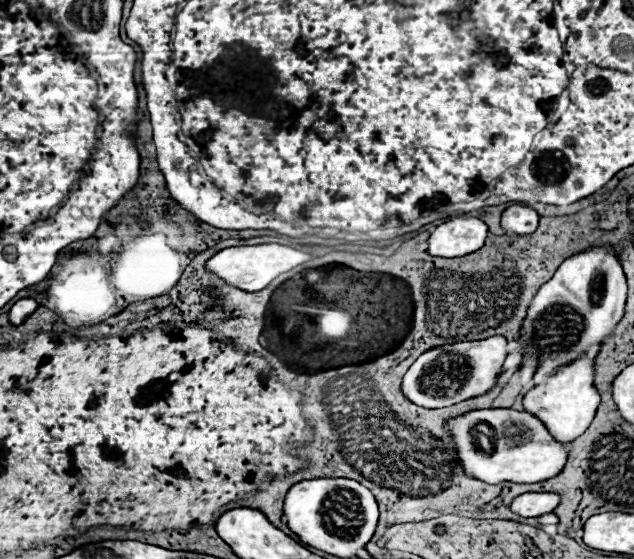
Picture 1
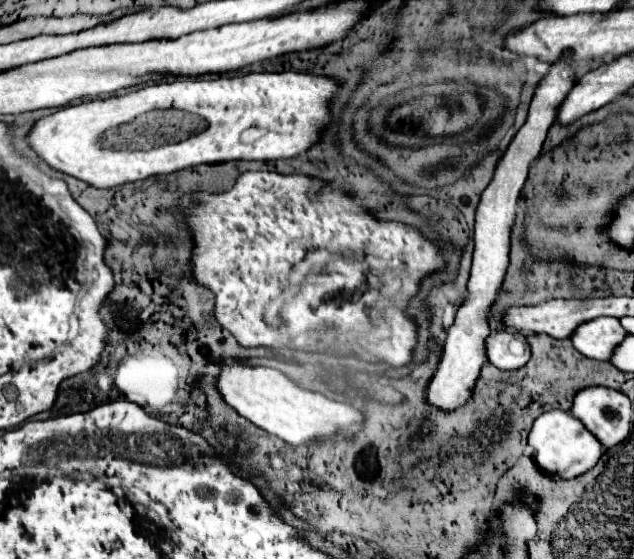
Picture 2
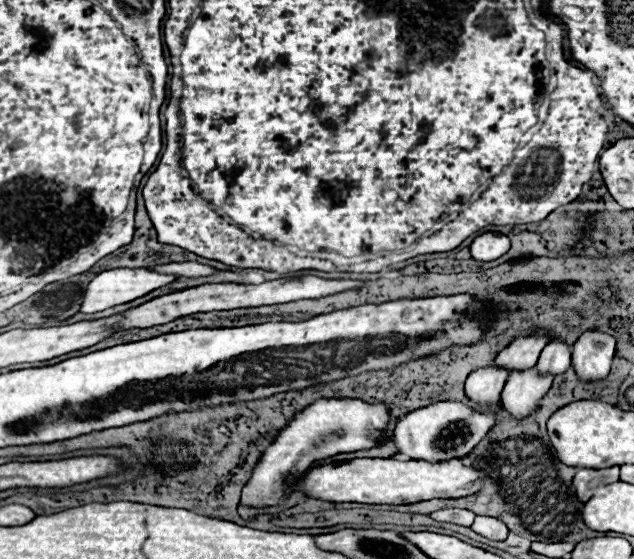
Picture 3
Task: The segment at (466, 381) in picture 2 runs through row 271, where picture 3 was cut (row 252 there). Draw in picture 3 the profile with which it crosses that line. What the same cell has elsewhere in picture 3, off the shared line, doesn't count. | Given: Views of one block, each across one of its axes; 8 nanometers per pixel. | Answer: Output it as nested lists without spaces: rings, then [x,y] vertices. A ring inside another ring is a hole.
[[[486,232],[482,236],[476,236],[476,240],[470,246],[472,258],[480,262],[492,262],[500,256],[504,256],[510,250],[510,240],[504,234]]]

